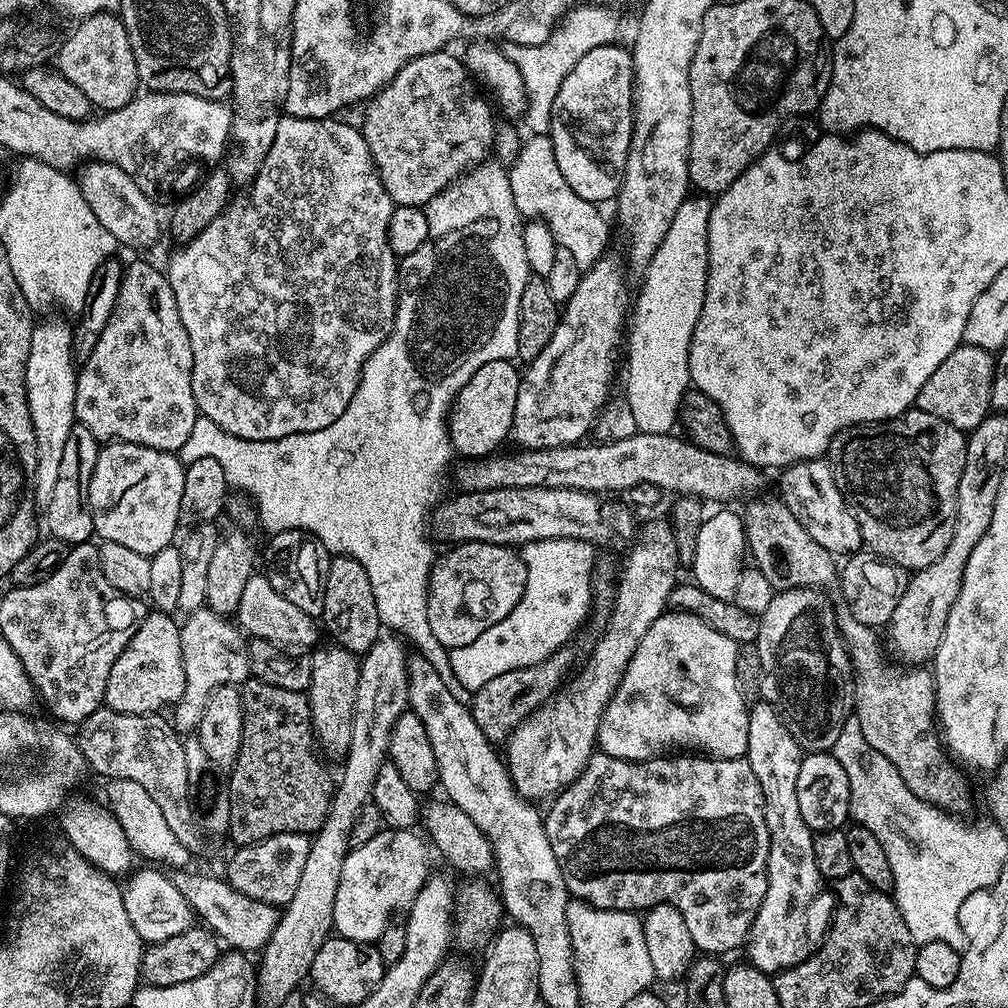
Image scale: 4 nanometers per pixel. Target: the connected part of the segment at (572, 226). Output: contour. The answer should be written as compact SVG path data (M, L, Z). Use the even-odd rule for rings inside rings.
M537 133L527 137L519 150L518 158L509 168L511 189L514 195L514 204L518 207L521 216L530 220L543 221L549 228L557 247L570 248L572 255L577 259L578 268L588 271L594 262L603 257L609 248L610 228L603 214L598 210L599 205L586 200L571 189L569 182L562 175L558 167L558 160L554 157L553 140L551 135Z

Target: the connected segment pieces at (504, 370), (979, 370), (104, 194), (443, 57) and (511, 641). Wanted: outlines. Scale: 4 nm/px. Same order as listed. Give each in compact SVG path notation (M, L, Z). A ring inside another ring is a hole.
M511 360L486 362L462 386L448 414L448 440L464 458L491 456L505 439L509 439L514 422L514 402L518 402L521 373Z
M963 343L942 366L938 366L938 370L934 370L934 374L930 374L930 378L926 378L926 386L918 390L915 407L926 414L934 414L934 418L942 418L942 422L950 422L950 426L960 432L972 432L990 414L990 386L994 386L995 369L993 353Z
M92 160L85 163L84 169L78 176L80 193L94 210L94 218L103 228L109 232L117 245L128 248L144 248L147 244L152 244L160 236L160 220L156 217L156 208L153 197L147 196L138 188L138 183L130 174L120 169L116 164L102 160Z
M441 50L422 54L422 58L414 58L394 75L389 84L367 101L368 109L364 112L362 123L364 141L372 155L376 173L380 176L382 186L386 186L386 194L390 194L393 205L415 208L427 206L439 192L449 188L468 169L485 163L492 152L492 136L495 133L493 105L478 91L464 68L463 59L459 55L451 56L450 53Z
M539 540L523 545L522 555L526 566L526 590L514 606L514 610L502 622L490 626L490 630L483 632L470 646L451 649L447 653L447 660L454 670L454 681L457 685L474 694L480 688L480 648L552 648L554 651L567 645L580 628L580 623L590 616L592 606L592 573L594 571L593 545L585 540Z

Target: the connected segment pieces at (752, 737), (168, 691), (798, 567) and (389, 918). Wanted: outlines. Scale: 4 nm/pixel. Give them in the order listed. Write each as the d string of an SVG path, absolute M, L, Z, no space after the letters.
M757 702L748 710L748 750L746 758L762 786L764 817L770 838L766 898L756 912L746 941L747 963L758 970L775 974L794 968L808 959L808 928L804 925L804 907L820 892L822 881L818 862L814 862L814 835L802 822L798 810L798 770L802 749L786 730L782 718L767 702Z
M155 610L145 615L126 650L118 654L110 678L106 678L104 704L107 707L122 714L147 716L164 710L160 708L174 706L178 698L182 698L182 690L186 690L186 670L182 670L180 624L176 618Z
M752 498L743 505L742 517L744 520L744 539L747 551L754 559L754 566L766 578L770 578L773 589L810 588L828 584L837 579L838 564L835 564L833 553L827 552L790 514L790 510L779 498L760 500Z
M388 828L374 834L370 842L357 844L349 851L342 862L338 894L334 894L332 926L335 935L363 944L373 943L382 930L393 923L395 912L403 913L411 908L430 875L429 845L414 833L406 828Z

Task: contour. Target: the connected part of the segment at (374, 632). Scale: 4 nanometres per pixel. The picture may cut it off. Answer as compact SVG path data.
M333 555L329 559L322 628L336 639L333 641L339 647L353 654L370 651L374 642L380 639L382 625L378 618L378 606L374 606L374 590L370 590L370 578L366 578L366 570L362 570L362 562L349 556Z

